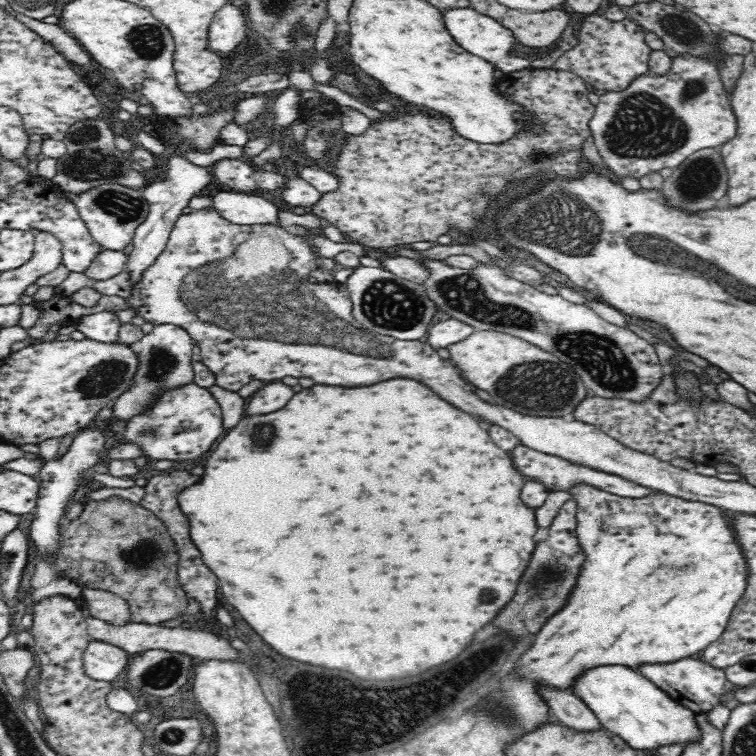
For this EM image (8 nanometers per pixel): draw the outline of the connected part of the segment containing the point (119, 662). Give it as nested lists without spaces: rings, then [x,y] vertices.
[[[92,639],[83,652],[85,673],[94,680],[112,682],[128,663],[128,652],[108,642]]]

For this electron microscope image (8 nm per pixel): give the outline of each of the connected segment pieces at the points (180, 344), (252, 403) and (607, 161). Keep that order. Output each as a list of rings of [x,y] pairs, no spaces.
[[[159,324],[154,325],[153,330],[145,334],[140,340],[137,340],[130,347],[137,353],[139,366],[132,378],[132,382],[112,404],[111,410],[106,409],[101,415],[97,416],[91,423],[94,427],[100,429],[100,433],[105,433],[108,430],[108,417],[113,415],[112,420],[127,420],[134,415],[147,411],[153,400],[159,397],[166,389],[185,385],[192,382],[194,371],[192,370],[192,337],[184,328],[169,325]]]
[[[282,382],[265,383],[258,392],[250,397],[244,412],[248,412],[248,414],[268,414],[268,412],[280,410],[288,404],[292,394],[294,394],[292,388],[282,384]]]
[[[684,53],[683,55],[672,55],[671,67],[667,73],[663,75],[651,75],[650,73],[641,74],[639,77],[636,77],[623,91],[606,91],[605,94],[599,96],[599,102],[595,105],[594,116],[588,122],[590,127],[590,132],[604,161],[604,167],[606,170],[610,170],[610,176],[616,181],[622,180],[628,175],[633,176],[634,178],[639,178],[641,176],[647,175],[648,173],[658,173],[662,169],[670,167],[673,169],[678,165],[681,165],[692,153],[695,153],[700,149],[707,149],[710,147],[719,147],[725,142],[728,142],[730,139],[733,139],[736,136],[737,131],[737,120],[734,111],[732,111],[731,101],[728,101],[728,91],[726,87],[722,85],[722,77],[720,77],[720,61],[712,59],[712,57],[696,57],[690,55],[690,53]]]

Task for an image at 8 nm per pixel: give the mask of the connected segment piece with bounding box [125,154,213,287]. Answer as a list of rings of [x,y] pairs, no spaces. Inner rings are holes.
[[[176,154],[167,158],[168,172],[163,180],[155,183],[150,182],[142,189],[144,198],[149,204],[149,214],[145,222],[142,222],[135,231],[132,242],[134,250],[128,255],[128,264],[126,264],[125,270],[130,274],[130,285],[132,287],[141,282],[148,266],[152,265],[164,251],[174,224],[184,213],[186,207],[189,207],[190,198],[198,196],[203,188],[213,182],[209,167],[192,164],[192,162]]]

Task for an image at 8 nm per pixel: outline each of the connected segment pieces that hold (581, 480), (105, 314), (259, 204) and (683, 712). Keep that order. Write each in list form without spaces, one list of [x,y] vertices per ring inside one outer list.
[[[522,444],[515,446],[510,454],[512,454],[512,460],[514,460],[514,466],[516,466],[526,478],[540,481],[551,491],[570,491],[573,486],[587,484],[604,492],[628,498],[642,498],[653,492],[645,486],[640,486],[635,482],[626,480],[615,474],[608,474],[584,465],[577,465],[566,459],[538,452]]]
[[[108,310],[81,316],[78,322],[74,324],[75,330],[83,332],[85,338],[106,343],[119,341],[120,325],[118,313]]]
[[[220,191],[211,198],[211,208],[231,224],[279,226],[278,207],[266,194]]]
[[[604,665],[576,679],[574,694],[593,711],[601,726],[624,739],[636,750],[656,750],[659,746],[699,741],[700,727],[692,710],[676,703],[638,670],[624,665]]]

